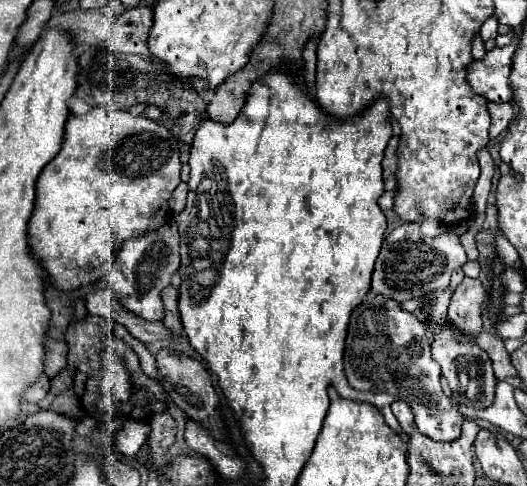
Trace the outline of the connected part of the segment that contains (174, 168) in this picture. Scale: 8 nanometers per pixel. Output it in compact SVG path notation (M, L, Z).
M93 107L85 115L69 115L65 139L59 155L43 169L37 181L35 213L29 221L31 253L41 261L43 269L53 277L53 283L63 289L75 289L91 281L73 281L81 269L95 269L115 259L121 243L139 237L145 231L167 223L169 199L179 179L181 159L179 141L167 127L143 115L131 115L125 109Z

